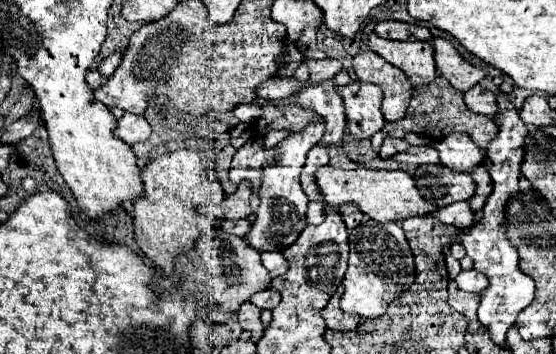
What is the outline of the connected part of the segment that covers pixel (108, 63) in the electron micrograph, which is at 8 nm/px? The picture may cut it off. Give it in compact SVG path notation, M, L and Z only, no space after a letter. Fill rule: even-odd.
M115 52L115 54L111 54L109 58L105 58L99 66L97 66L97 72L101 72L103 76L113 76L113 72L117 70L117 66L119 66L119 62L121 62L121 52Z

